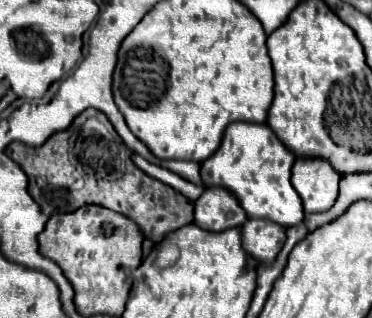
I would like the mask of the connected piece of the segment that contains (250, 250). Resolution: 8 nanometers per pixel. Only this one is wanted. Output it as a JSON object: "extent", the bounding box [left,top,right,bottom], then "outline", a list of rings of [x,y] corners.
{"extent":[242,220,284,264],"outline":[[[246,220],[242,226],[242,248],[258,264],[272,264],[282,250],[284,240],[284,230],[280,230],[280,226],[272,226],[272,222]]]}

